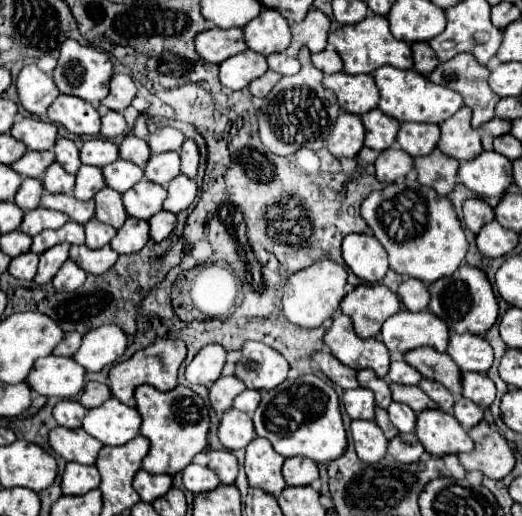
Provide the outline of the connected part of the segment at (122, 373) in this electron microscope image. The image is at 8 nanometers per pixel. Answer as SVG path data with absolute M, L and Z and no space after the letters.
M156 339L150 347L146 347L146 351L138 351L128 361L116 363L110 369L110 391L118 401L122 401L128 407L134 407L134 389L138 385L146 383L160 391L170 391L178 385L176 377L184 357L186 357L186 345L180 339Z

